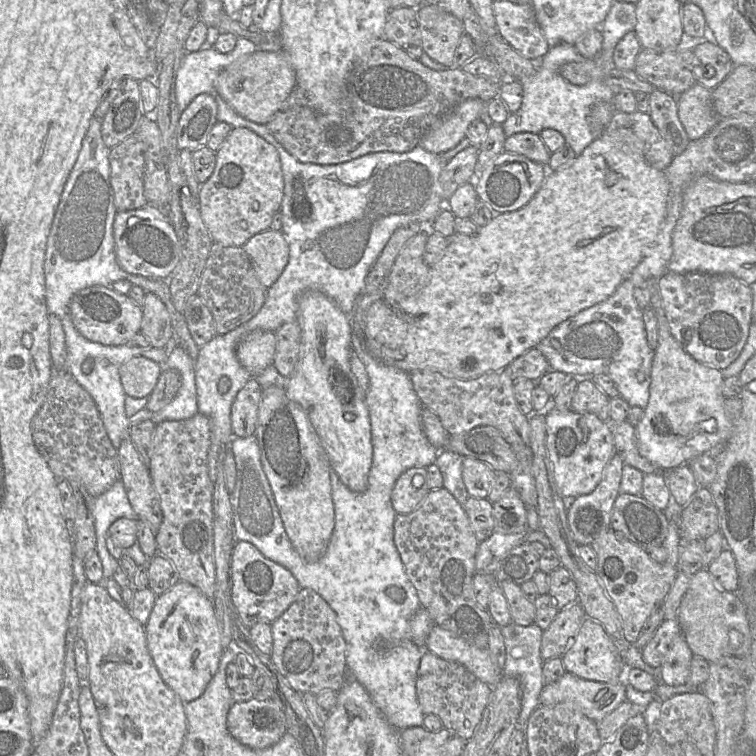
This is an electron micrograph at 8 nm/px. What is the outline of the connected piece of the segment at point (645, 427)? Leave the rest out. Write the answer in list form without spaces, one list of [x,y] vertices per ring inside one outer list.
[[[658,279],[646,280],[651,292],[650,305],[657,318],[658,344],[654,350],[650,373],[650,396],[644,415],[635,426],[636,443],[639,453],[662,470],[686,464],[692,458],[704,454],[717,444],[726,444],[732,435],[734,423],[724,411],[721,370],[696,361],[672,336],[662,305]]]

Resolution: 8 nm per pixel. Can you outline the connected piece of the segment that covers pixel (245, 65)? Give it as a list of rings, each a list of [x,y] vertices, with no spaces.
[[[257,50],[240,57],[220,72],[215,95],[222,97],[247,120],[266,124],[283,107],[296,85],[295,71],[283,50]]]

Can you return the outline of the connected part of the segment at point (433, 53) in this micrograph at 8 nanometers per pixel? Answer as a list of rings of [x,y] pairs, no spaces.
[[[422,4],[416,9],[416,18],[420,30],[423,52],[443,66],[451,67],[456,48],[461,37],[465,34],[463,22],[436,5]]]

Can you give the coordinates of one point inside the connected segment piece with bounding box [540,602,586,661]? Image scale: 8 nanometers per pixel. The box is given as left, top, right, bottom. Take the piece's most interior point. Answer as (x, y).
(556, 639)

